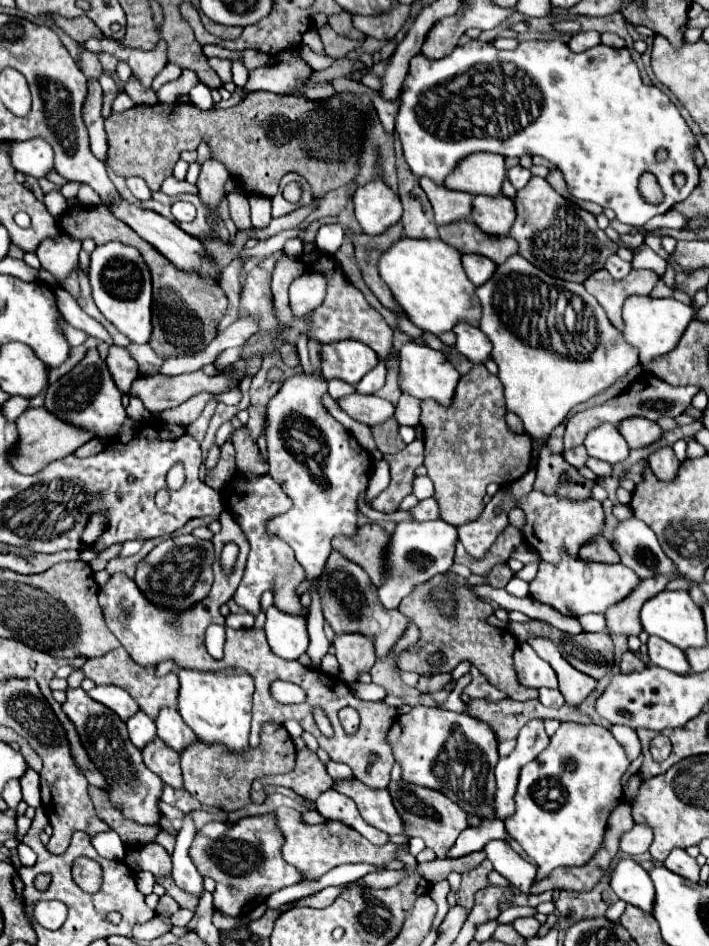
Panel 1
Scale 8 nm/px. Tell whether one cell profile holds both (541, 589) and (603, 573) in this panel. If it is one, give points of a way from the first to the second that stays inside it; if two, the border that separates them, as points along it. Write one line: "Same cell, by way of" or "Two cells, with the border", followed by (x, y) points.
Same cell, by way of (577, 582), (592, 587)

